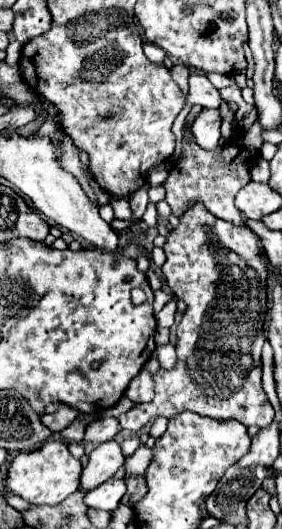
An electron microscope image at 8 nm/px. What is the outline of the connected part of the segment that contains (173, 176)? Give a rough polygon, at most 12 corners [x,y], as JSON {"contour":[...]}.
{"contour":[[184,124],[182,154],[164,180],[180,218],[202,202],[246,226],[234,196],[252,180],[264,128],[234,128],[214,152]]}

